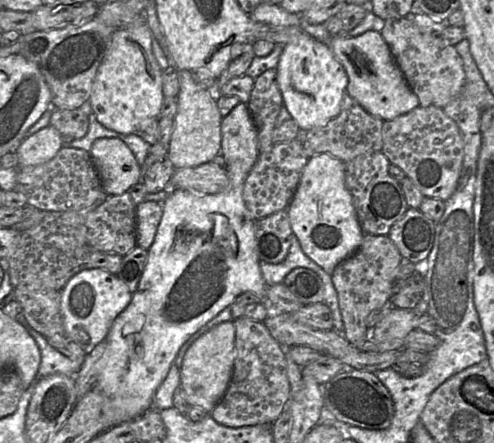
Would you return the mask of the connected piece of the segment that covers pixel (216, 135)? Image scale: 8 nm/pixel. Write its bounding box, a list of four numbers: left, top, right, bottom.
[168,70,222,169]

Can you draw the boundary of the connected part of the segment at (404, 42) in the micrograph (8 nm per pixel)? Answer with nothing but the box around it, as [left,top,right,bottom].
[376,17,465,108]

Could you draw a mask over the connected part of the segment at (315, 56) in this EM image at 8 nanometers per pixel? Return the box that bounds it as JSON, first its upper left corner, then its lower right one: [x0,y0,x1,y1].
[276,34,348,128]

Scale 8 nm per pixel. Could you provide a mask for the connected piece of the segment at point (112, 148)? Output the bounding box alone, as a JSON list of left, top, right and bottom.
[89,138,143,195]

